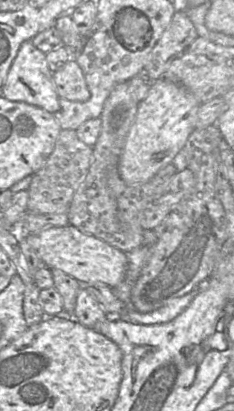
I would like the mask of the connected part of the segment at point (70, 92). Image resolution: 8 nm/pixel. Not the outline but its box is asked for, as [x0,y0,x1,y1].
[52,60,90,102]

